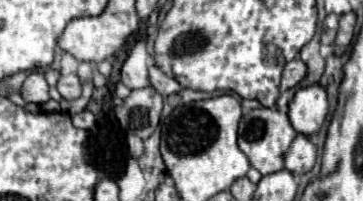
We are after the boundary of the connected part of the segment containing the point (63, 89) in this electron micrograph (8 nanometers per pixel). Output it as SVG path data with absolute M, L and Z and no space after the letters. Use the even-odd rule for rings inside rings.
M62 75L58 81L58 91L64 99L78 99L82 93L82 83L78 79L78 75Z

